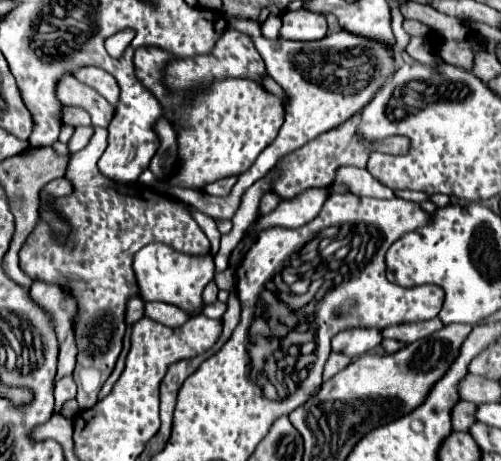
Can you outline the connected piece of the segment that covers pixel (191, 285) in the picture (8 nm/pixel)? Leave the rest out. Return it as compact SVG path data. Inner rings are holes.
M150 243L150 245L142 247L142 251L134 256L133 269L140 297L144 301L164 301L164 303L170 303L170 305L176 305L176 307L184 309L189 314L197 312L203 307L202 289L215 276L215 267L211 254L202 257L182 255L182 253L174 253L171 247L162 245L162 243ZM152 271L158 271L156 279L160 279L160 281L156 281L156 283L150 281L150 279L154 279Z

